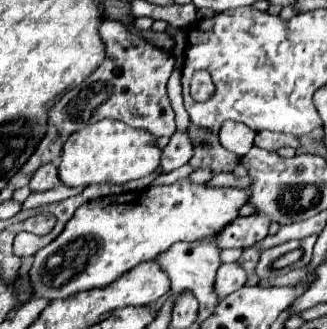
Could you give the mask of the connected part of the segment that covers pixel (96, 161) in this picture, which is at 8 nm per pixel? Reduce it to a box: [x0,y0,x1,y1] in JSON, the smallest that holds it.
[58,121,160,187]

